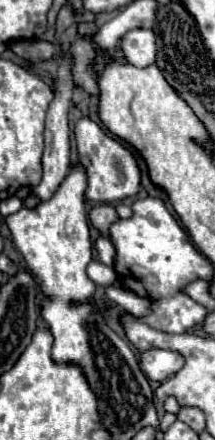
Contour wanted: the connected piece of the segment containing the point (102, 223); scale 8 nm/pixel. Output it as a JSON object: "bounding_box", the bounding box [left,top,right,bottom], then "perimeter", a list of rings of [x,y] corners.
{"bounding_box":[90,205,118,237],"perimeter":[[[96,205],[90,211],[90,223],[104,235],[108,237],[108,227],[118,219],[118,213],[112,205]]]}

